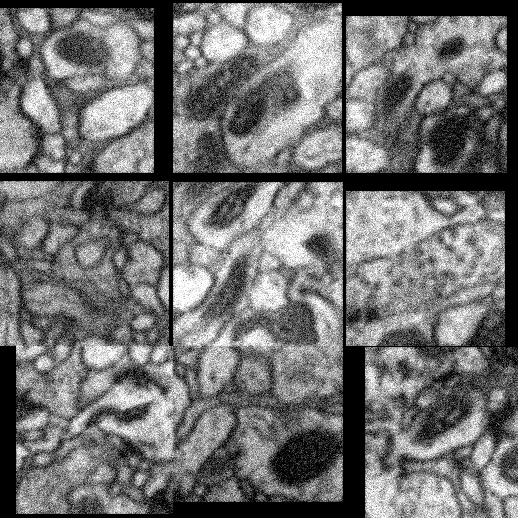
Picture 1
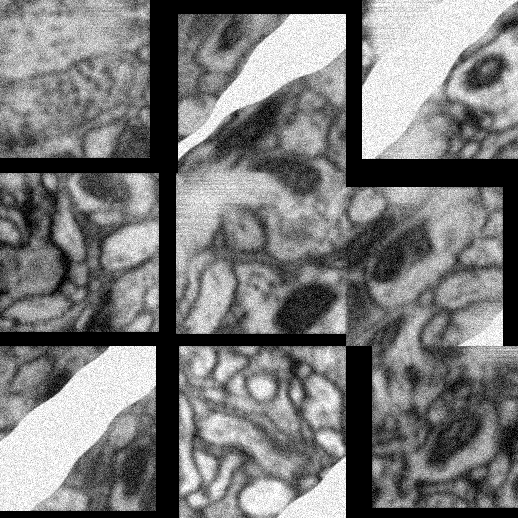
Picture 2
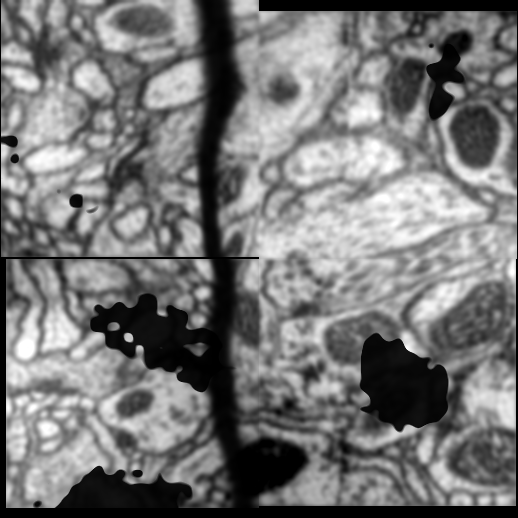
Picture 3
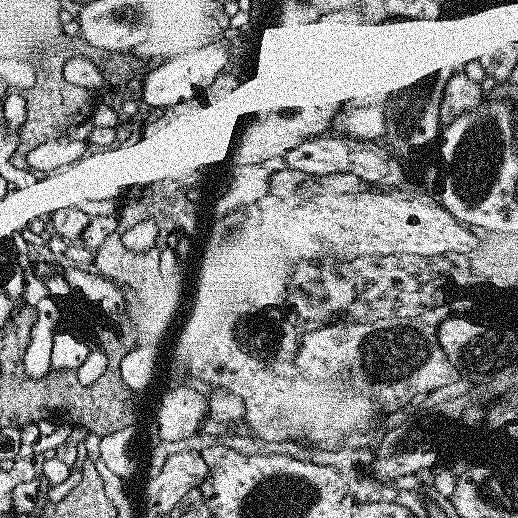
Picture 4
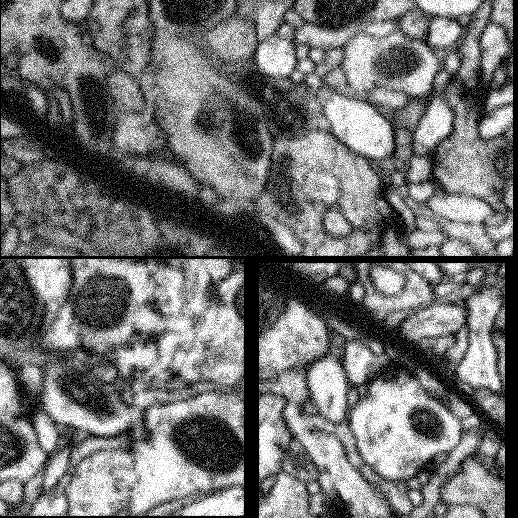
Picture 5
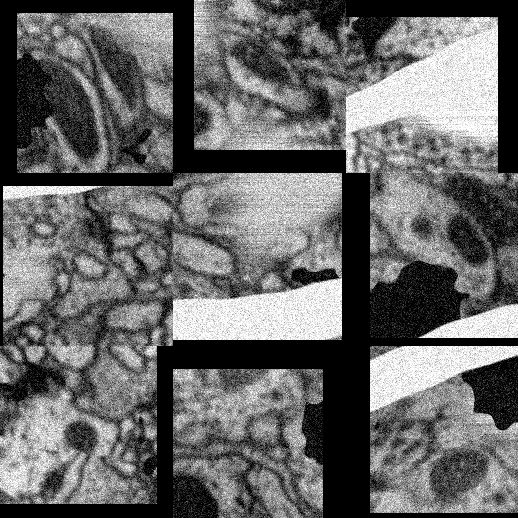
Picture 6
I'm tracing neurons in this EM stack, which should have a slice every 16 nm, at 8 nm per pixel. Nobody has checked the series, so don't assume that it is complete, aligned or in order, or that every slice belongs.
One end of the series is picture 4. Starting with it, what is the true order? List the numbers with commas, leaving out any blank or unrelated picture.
4, 6, 3, 5, 1, 2

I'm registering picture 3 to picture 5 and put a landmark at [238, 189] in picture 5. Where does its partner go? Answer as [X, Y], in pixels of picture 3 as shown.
[244, 145]

